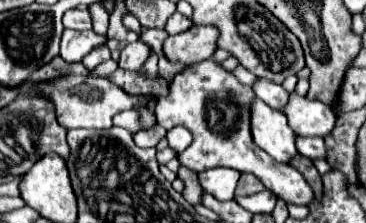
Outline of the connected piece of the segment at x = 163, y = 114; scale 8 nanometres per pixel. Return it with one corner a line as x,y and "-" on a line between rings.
202,61
184,67
168,85
168,93
156,99
156,121
167,131
184,125
194,135
192,145
178,155
178,161
192,171
208,171
214,167
230,167
240,173
254,173
266,189
274,191
286,205
308,207
314,201
314,191
306,179
294,169
276,163
254,145
250,133
250,107
254,91
242,85
230,71
216,61

